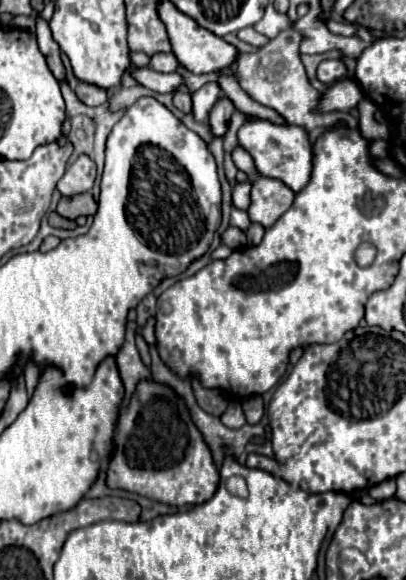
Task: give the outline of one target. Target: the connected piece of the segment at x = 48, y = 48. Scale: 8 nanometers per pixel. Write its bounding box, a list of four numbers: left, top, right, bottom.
[36,17,66,83]

